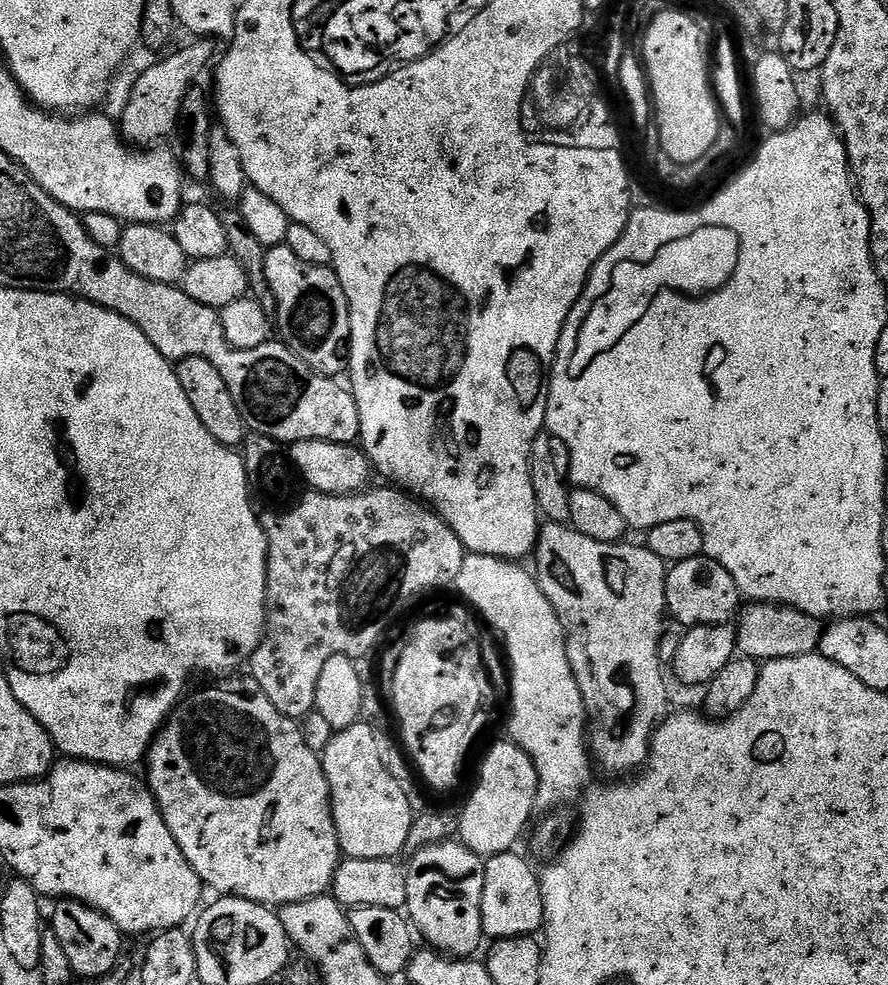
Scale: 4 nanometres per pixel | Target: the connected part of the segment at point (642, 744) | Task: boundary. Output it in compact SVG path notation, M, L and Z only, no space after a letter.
M548 522L545 524L545 528L543 525L543 527L539 529L536 538L536 545L534 547L534 557L536 556L536 568L534 567L534 579L536 581L536 585L540 587L540 593L543 594L543 596L545 596L545 598L548 600L548 606L552 609L559 631L562 633L562 639L564 641L564 652L568 656L567 669L570 673L571 679L574 681L574 688L575 691L578 693L579 703L580 700L582 703L584 703L584 712L586 715L588 715L588 728L586 724L586 732L588 737L586 740L586 744L587 747L590 749L591 759L594 761L594 764L594 759L596 759L597 766L600 767L601 770L604 772L628 772L631 770L631 768L634 768L636 766L638 768L647 759L652 733L658 723L658 715L656 716L656 707L658 707L660 704L660 667L662 667L662 661L660 658L660 637L662 635L662 627L660 628L660 612L662 616L662 597L664 595L664 578L666 575L666 565L664 565L663 562L657 559L656 556L650 554L648 549L642 546L637 546L637 548L635 548L634 545L628 544L629 542L617 542L614 544L596 543L593 540L590 540L583 536L582 533L577 532L575 528L571 526L565 526L563 523Z

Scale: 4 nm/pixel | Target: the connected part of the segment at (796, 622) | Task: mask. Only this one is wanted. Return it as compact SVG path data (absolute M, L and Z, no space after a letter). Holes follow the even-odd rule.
M755 602L741 607L735 621L736 646L741 657L757 662L811 656L819 649L821 625L791 608ZM740 616L740 621L739 620Z

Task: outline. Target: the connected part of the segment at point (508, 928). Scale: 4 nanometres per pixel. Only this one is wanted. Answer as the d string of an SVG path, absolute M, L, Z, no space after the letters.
M515 851L489 856L483 861L484 881L480 883L478 927L493 941L512 940L515 936L531 937L539 933L544 921L544 907L540 898L537 875Z

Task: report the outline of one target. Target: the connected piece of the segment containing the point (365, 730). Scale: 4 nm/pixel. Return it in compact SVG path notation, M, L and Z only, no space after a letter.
M365 722L351 724L341 732L335 733L322 754L324 780L328 783L330 797L330 823L334 835L340 843L341 853L350 860L392 860L406 849L406 838L414 819L412 804L400 784L380 768L380 744L376 741L376 732Z

